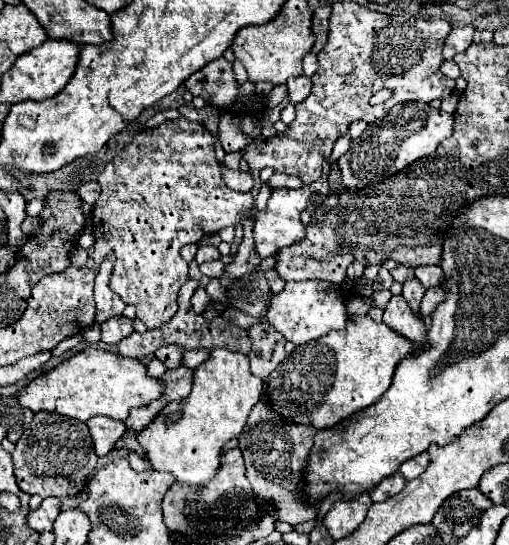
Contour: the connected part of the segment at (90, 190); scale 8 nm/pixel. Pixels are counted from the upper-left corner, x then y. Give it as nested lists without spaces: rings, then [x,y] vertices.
[[[93,180],[93,182],[81,184],[81,186],[79,186],[79,190],[77,190],[77,194],[81,196],[81,200],[83,200],[83,202],[87,202],[87,204],[91,204],[91,206],[93,206],[93,204],[99,200],[101,186],[99,186],[99,182],[97,182],[97,180]]]

